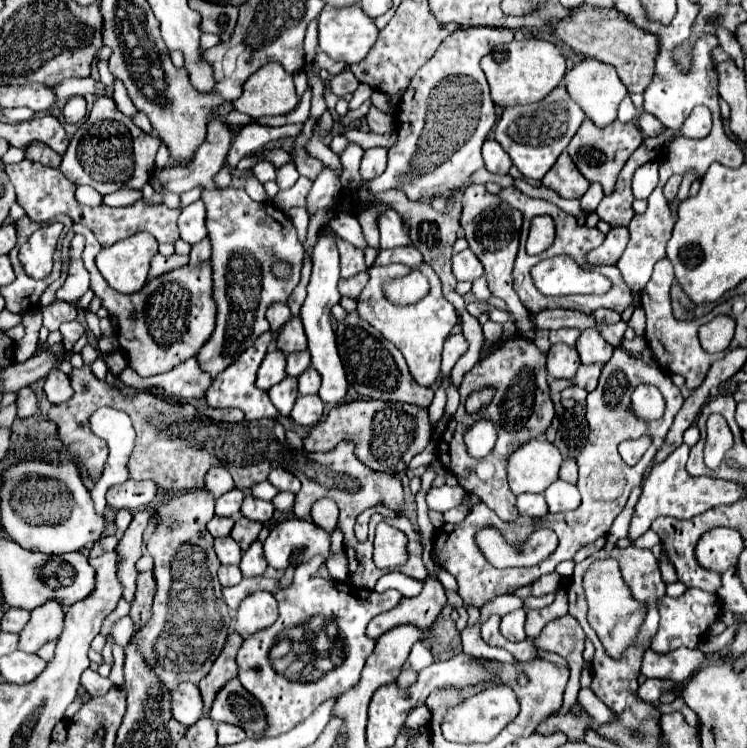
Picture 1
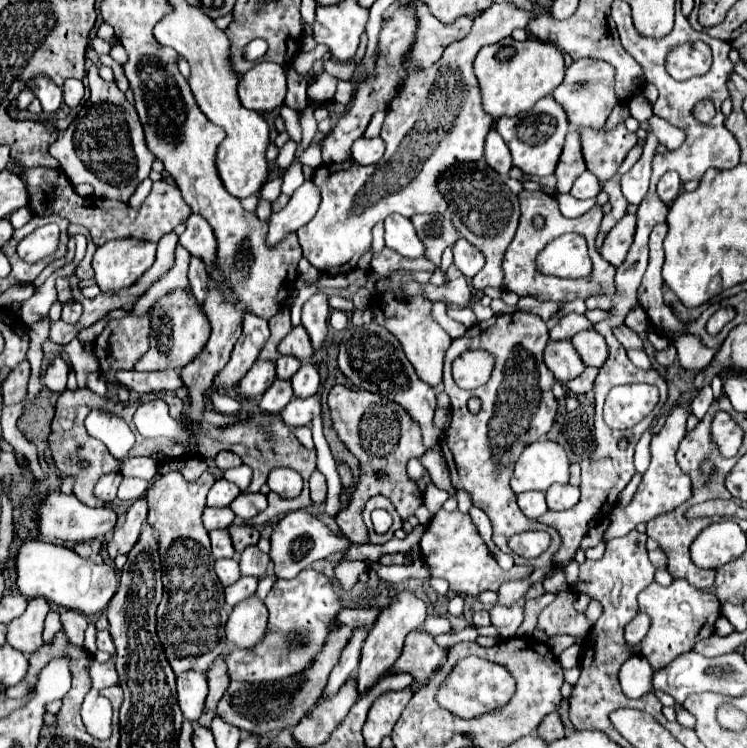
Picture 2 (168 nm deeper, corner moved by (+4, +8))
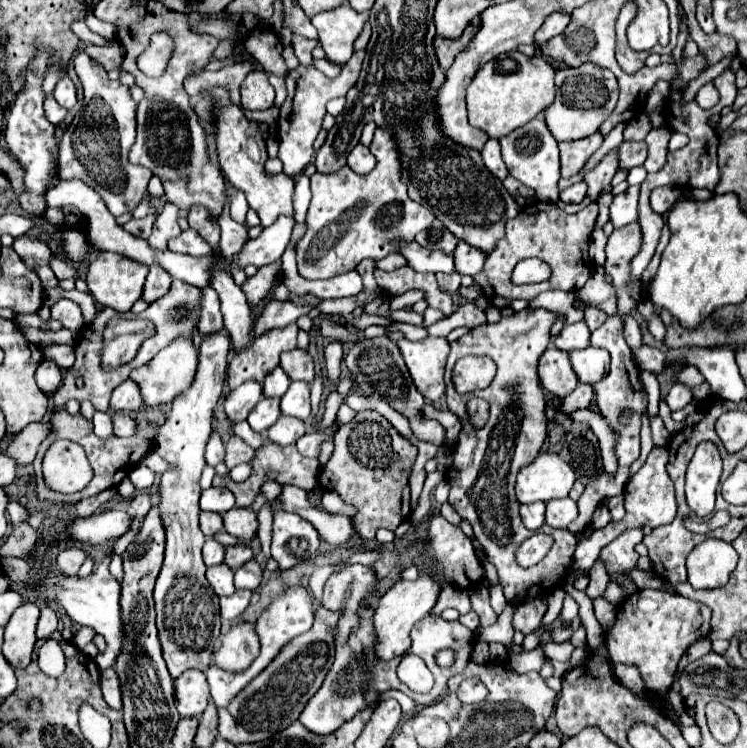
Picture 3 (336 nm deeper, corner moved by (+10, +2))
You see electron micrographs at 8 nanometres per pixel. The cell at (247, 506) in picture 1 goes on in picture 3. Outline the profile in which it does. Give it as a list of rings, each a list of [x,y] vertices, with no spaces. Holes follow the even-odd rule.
[[[234,507],[230,511],[226,511],[224,515],[224,529],[244,541],[250,541],[256,537],[256,529],[258,529],[258,519],[256,519],[256,511],[252,507]]]

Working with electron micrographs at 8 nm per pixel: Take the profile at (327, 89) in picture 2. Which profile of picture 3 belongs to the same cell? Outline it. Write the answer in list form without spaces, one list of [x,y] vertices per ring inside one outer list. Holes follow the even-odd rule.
[[[356,51],[352,59],[342,67],[342,73],[336,79],[324,77],[316,67],[304,67],[300,65],[294,73],[286,77],[288,93],[292,93],[292,103],[288,105],[288,97],[284,107],[280,109],[280,119],[278,119],[278,139],[280,139],[280,151],[278,159],[284,163],[286,175],[294,177],[298,175],[314,157],[314,139],[318,131],[322,129],[322,117],[326,113],[326,103],[336,97],[346,97],[348,89],[356,83],[360,67],[362,67],[364,51]],[[290,109],[290,113],[288,113]]]

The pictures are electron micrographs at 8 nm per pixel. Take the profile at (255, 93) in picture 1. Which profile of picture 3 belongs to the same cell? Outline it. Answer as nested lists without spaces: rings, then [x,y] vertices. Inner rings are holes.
[[[254,69],[240,85],[242,109],[264,111],[274,105],[274,87],[268,81],[268,75],[262,69]]]

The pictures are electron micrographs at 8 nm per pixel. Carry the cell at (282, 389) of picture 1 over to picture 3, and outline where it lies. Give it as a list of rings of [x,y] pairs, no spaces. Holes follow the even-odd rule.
[[[264,397],[248,415],[248,423],[256,433],[266,431],[270,425],[274,425],[280,417],[280,399],[278,397]]]

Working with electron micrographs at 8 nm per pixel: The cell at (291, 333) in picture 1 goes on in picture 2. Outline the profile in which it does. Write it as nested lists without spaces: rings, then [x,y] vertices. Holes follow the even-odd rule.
[[[302,325],[294,327],[278,345],[278,351],[282,355],[292,355],[296,359],[300,359],[302,363],[306,363],[308,359],[312,359],[314,349],[310,345],[310,337],[306,333],[306,329]]]

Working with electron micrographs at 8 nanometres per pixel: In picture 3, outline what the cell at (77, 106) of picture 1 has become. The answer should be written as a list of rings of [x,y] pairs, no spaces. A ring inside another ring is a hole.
[[[66,75],[56,83],[54,89],[54,99],[64,107],[64,109],[72,109],[76,105],[76,87],[72,83],[72,79]]]

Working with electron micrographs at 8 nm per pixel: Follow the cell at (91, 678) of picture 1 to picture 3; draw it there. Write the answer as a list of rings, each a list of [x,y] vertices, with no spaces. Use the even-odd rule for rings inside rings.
[[[112,667],[104,669],[100,673],[100,689],[102,689],[102,695],[106,699],[106,703],[112,707],[112,709],[120,709],[122,707],[122,699],[120,699],[120,685],[118,685],[118,677],[116,677],[116,671]]]

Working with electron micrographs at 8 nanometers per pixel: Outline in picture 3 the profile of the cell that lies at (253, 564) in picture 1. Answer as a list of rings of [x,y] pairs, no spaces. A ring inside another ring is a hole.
[[[252,559],[234,571],[234,581],[236,581],[236,589],[256,591],[262,583],[262,567]]]

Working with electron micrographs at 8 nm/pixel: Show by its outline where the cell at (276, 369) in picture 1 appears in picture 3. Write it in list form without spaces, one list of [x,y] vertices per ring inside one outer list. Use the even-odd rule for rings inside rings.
[[[246,381],[226,395],[224,411],[232,423],[244,421],[262,397],[264,397],[262,385],[258,381]]]

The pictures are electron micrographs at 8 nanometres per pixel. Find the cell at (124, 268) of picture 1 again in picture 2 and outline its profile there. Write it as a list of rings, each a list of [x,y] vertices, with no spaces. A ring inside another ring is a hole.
[[[114,239],[98,247],[92,259],[94,279],[102,293],[134,285],[156,257],[156,243],[138,239]]]

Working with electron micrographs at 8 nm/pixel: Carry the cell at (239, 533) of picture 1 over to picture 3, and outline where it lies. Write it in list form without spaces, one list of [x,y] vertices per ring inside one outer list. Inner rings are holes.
[[[236,543],[236,545],[228,545],[226,547],[226,559],[224,563],[232,569],[238,569],[240,565],[244,565],[246,561],[252,559],[252,549],[246,543]]]

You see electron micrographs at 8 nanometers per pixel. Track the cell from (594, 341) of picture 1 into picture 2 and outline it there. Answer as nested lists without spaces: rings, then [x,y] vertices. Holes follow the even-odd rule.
[[[594,329],[590,331],[582,331],[578,335],[572,337],[572,345],[578,351],[578,355],[582,357],[584,365],[590,367],[602,367],[606,363],[608,357],[608,345],[604,341],[604,337],[600,333],[596,333]]]

